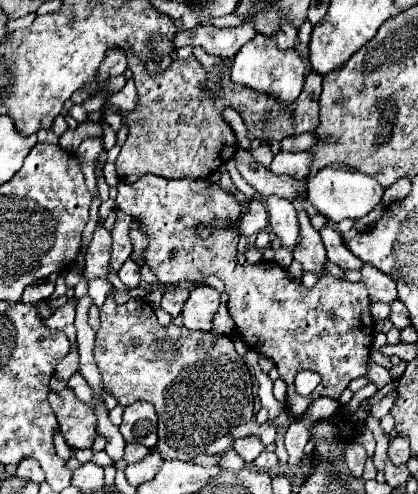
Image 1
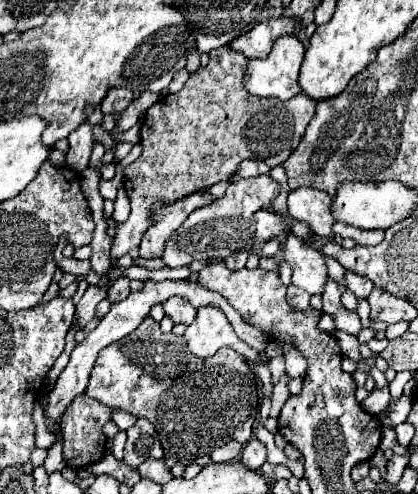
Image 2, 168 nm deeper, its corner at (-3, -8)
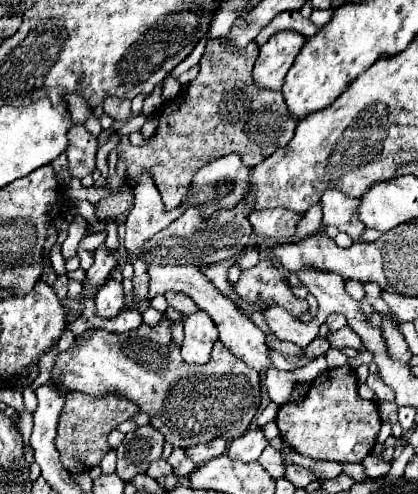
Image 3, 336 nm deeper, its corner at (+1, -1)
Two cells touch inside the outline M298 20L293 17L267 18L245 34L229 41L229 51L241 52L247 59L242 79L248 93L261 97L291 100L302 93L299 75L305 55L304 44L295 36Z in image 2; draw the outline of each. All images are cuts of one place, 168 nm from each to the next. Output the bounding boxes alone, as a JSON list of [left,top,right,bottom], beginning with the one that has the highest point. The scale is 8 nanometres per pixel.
[[229,17,298,59],[242,35,305,101]]

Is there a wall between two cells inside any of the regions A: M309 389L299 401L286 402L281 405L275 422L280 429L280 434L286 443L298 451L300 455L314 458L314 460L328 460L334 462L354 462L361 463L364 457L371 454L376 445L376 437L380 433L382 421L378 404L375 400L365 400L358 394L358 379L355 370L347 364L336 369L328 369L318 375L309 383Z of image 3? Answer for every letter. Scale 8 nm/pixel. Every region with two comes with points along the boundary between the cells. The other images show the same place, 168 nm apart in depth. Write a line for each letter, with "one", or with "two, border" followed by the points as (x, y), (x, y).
A: one

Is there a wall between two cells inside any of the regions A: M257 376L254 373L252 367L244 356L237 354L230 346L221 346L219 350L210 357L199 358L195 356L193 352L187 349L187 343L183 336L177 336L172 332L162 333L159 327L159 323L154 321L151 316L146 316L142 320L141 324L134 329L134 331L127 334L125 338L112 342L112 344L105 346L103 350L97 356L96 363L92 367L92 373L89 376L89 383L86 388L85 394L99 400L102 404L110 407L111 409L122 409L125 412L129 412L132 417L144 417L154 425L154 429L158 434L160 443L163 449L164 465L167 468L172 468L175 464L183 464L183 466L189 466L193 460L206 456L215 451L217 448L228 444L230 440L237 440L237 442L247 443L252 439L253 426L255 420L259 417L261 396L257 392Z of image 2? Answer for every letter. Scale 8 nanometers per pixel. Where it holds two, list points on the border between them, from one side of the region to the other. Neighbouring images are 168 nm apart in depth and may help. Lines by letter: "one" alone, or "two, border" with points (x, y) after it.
A: one

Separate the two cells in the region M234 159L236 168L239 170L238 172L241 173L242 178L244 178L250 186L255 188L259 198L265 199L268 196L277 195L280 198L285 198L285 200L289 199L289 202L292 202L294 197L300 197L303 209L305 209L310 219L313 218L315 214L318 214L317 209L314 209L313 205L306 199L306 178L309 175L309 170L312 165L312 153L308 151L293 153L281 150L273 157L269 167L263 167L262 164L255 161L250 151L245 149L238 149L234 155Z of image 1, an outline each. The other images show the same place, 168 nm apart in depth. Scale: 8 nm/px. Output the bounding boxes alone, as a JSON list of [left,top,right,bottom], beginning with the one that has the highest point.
[[234,149,318,219],[268,150,312,180]]

